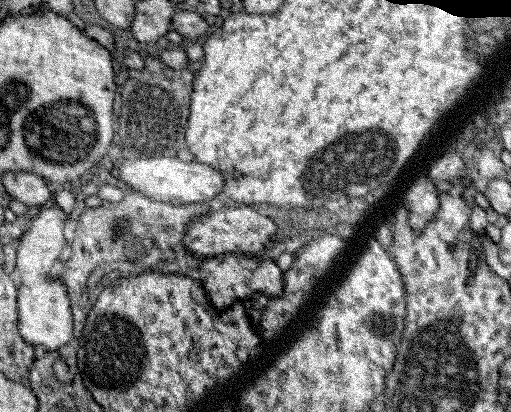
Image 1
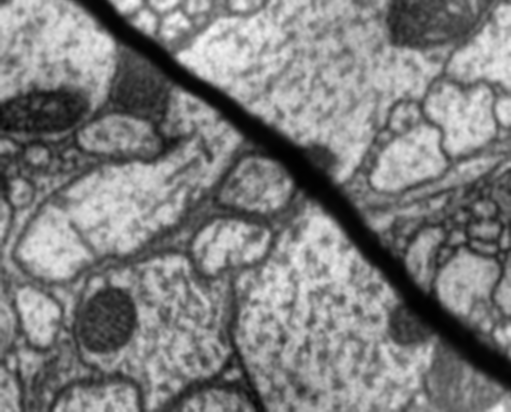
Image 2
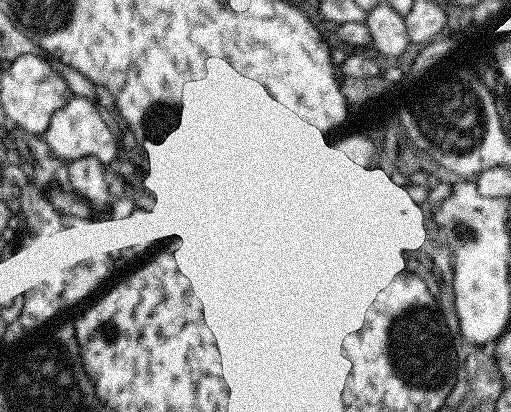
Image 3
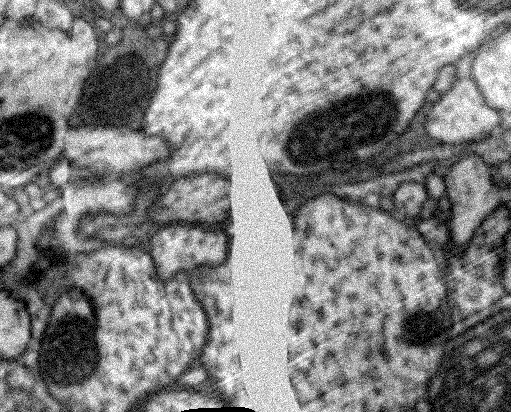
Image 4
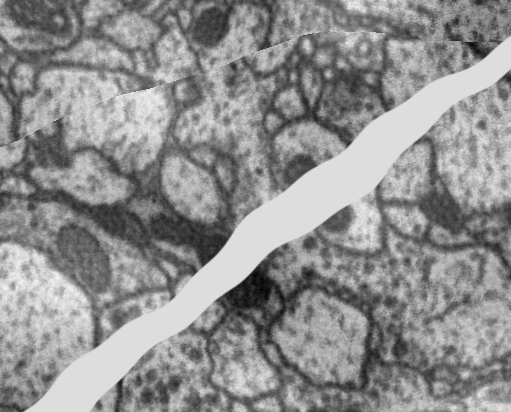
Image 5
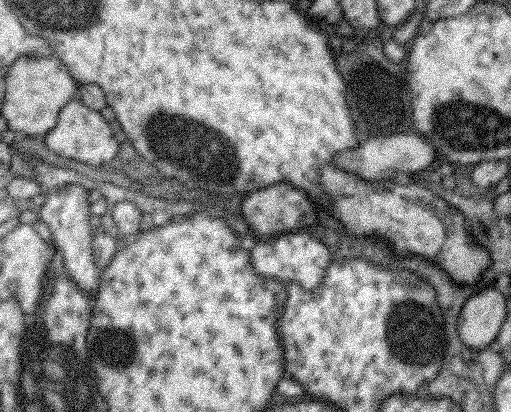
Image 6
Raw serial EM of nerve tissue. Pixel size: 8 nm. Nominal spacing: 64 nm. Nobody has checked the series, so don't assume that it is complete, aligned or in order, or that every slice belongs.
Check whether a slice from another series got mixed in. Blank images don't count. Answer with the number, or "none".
5

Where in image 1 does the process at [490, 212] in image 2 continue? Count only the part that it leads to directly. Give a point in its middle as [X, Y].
[451, 168]

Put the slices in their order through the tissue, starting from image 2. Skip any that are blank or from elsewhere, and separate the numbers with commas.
2, 6, 4, 1, 3

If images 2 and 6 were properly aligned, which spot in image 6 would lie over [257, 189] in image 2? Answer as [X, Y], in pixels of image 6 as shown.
[271, 212]

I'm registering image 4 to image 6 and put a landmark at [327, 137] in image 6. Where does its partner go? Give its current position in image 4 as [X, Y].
[166, 124]

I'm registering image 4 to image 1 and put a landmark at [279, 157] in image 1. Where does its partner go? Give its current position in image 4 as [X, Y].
[273, 122]

